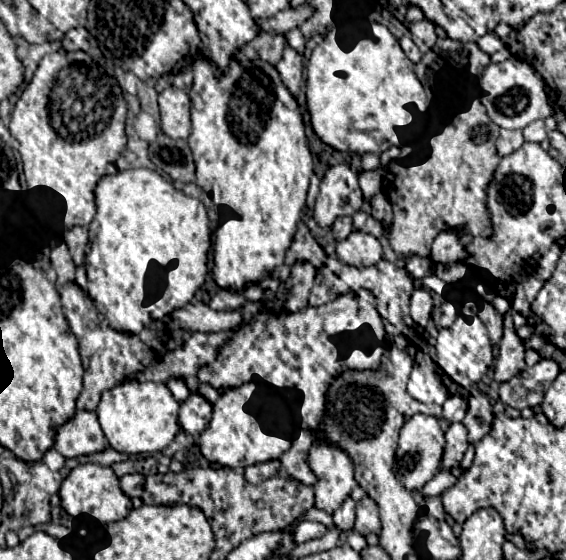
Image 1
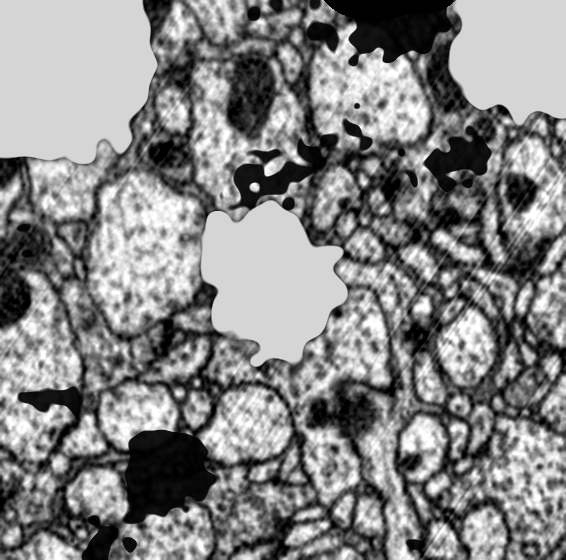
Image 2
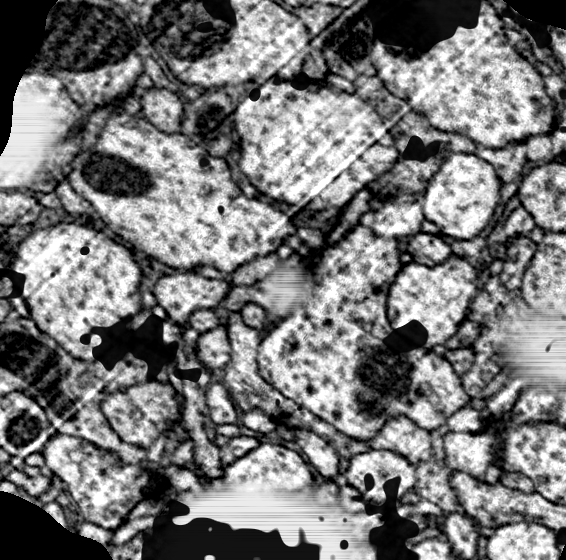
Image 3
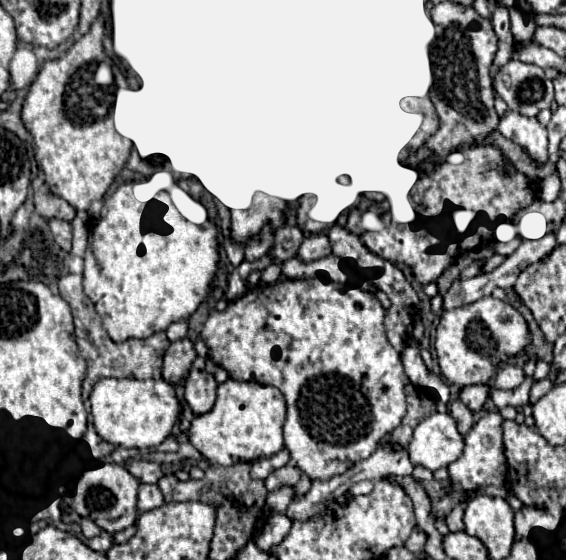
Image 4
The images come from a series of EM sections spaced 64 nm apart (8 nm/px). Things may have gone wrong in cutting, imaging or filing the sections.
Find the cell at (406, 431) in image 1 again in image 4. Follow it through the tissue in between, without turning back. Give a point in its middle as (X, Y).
(436, 443)

